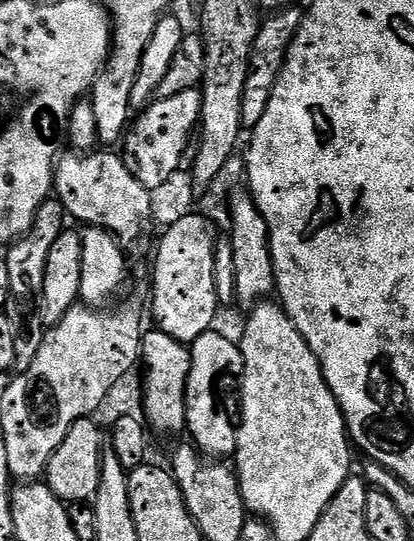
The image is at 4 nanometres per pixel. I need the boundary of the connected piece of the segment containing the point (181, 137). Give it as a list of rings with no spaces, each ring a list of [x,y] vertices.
[[[199,88],[185,90],[185,94],[173,94],[173,98],[156,99],[134,117],[122,141],[121,155],[141,186],[152,190],[164,185],[171,174],[180,171],[183,151],[190,140],[192,143],[193,133],[201,123],[202,101],[203,94]]]

